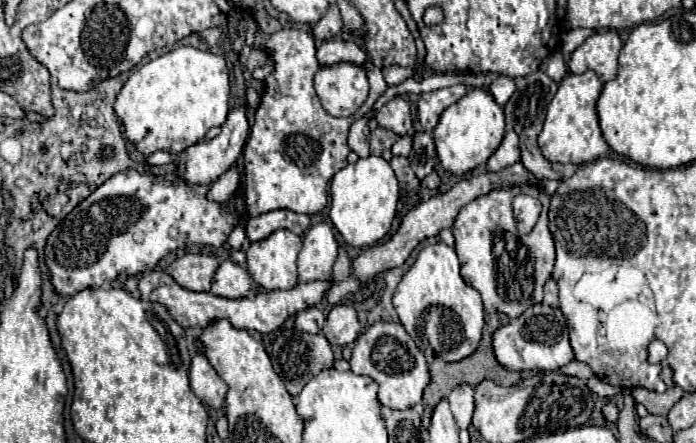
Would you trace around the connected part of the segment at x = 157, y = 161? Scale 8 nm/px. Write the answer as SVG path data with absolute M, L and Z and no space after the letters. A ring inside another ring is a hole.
M156 151L156 153L152 153L150 157L144 157L144 161L146 161L148 165L166 165L166 163L170 163L174 157L176 157L176 155L172 155L172 153Z

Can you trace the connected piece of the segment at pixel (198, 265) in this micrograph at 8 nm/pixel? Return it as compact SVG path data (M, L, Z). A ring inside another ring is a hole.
M186 253L174 259L166 271L170 271L178 285L190 291L210 291L210 283L218 265L218 259L212 255Z

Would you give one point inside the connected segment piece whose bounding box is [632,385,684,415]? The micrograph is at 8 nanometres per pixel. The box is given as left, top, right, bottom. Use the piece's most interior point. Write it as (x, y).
(658, 403)

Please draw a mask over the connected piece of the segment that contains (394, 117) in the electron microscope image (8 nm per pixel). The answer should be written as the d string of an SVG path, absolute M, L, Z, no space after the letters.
M394 97L382 109L376 117L380 127L392 129L396 135L406 135L412 131L412 117L410 117L410 105L402 97Z

